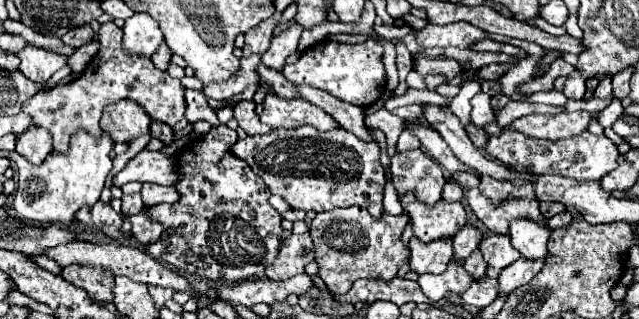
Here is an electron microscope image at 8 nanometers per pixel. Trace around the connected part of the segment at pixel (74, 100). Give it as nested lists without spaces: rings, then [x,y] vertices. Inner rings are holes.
[[[114,22],[102,24],[98,38],[100,38],[98,54],[90,60],[86,70],[76,80],[72,80],[70,84],[58,84],[48,92],[46,90],[36,92],[30,100],[22,104],[22,112],[32,116],[32,124],[46,128],[52,134],[54,152],[62,154],[68,152],[70,136],[76,134],[78,130],[84,130],[98,138],[102,134],[98,122],[102,118],[104,108],[120,100],[138,102],[152,120],[164,122],[168,126],[174,126],[186,114],[186,100],[184,100],[186,88],[182,86],[182,82],[172,78],[168,72],[156,70],[150,58],[126,56],[120,46],[122,30]]]

